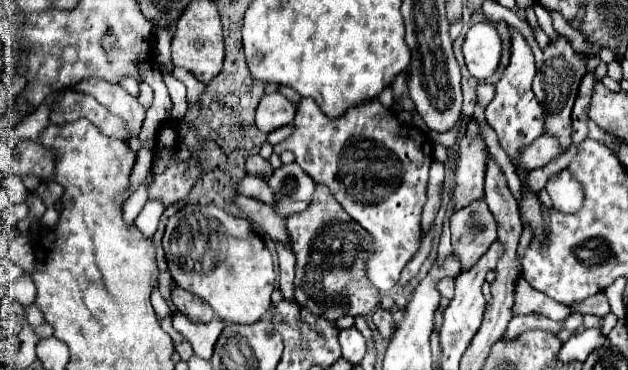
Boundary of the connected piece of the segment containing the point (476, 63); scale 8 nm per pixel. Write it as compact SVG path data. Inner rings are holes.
M482 21L482 23L476 23L474 27L470 27L462 51L464 51L468 71L478 81L486 81L488 77L492 77L496 73L496 69L500 65L502 39L492 23Z

